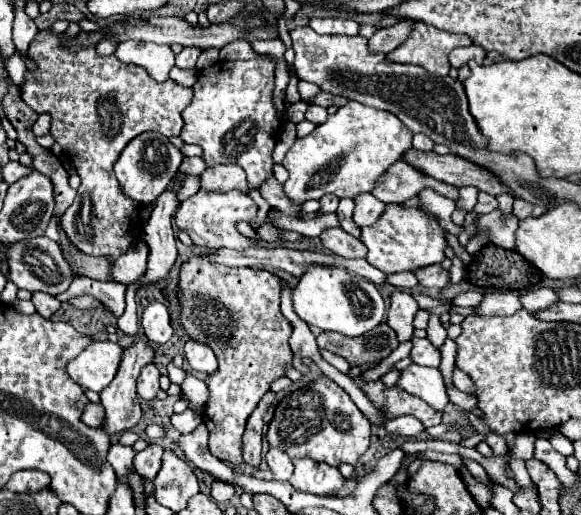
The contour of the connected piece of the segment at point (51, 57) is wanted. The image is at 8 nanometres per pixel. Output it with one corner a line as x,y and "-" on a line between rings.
40,31
34,41
30,43
28,55
38,63
38,71
26,73
26,85
22,87
22,99
28,107
32,107
36,113
50,113
52,115
52,127
50,135
62,145
64,153
70,153
70,159
76,167
76,173
82,179
80,195
74,201
72,207
62,217
64,233
68,233
68,239
82,251
90,255
106,255
110,259
116,259
124,255
138,239
140,229
140,203
132,201
120,187
118,179
114,177
114,161
118,159
120,151
126,147
130,139
134,139
138,133
144,131
158,131
164,137
178,137
182,129
182,111
192,101
192,87
182,87
176,81
168,79
164,83
154,81
144,67
126,65
120,63
114,55
100,57
96,49
82,49
76,53
64,53
60,49
60,37
50,35
48,31

